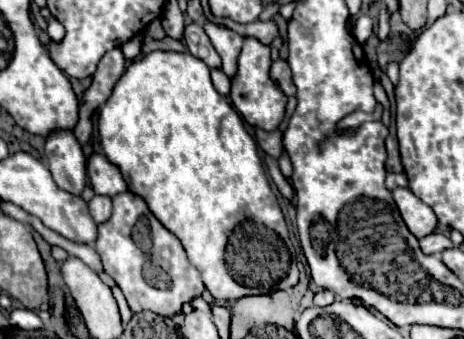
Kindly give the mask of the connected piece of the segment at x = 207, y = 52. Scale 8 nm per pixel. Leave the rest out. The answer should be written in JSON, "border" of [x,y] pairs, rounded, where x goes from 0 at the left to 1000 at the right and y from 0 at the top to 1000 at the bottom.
{"border":[[[414,68],[397,86],[397,127],[405,139],[405,150],[435,174],[453,204],[474,204],[478,198],[478,174],[474,162],[466,156],[466,145],[457,139],[453,115],[444,109],[444,97],[435,91],[435,74],[431,68]]]}

